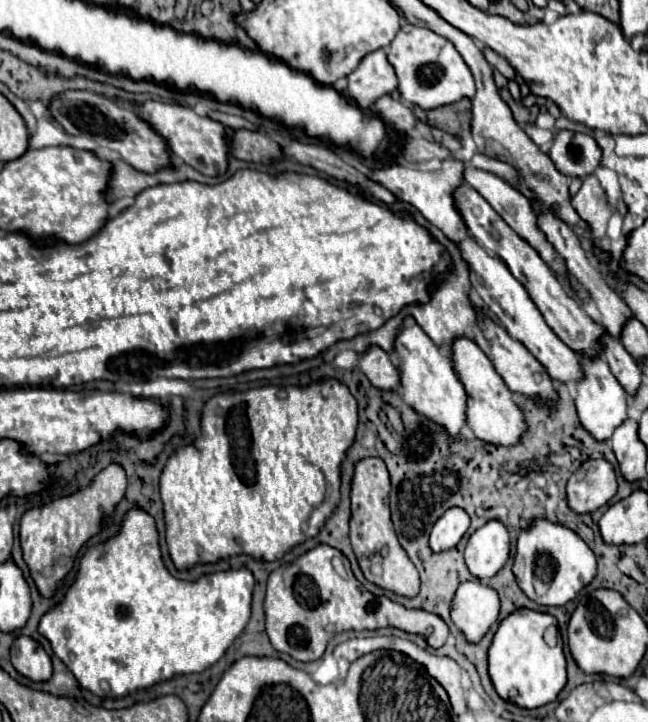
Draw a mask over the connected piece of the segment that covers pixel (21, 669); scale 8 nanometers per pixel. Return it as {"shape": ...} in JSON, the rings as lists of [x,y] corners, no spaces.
{"shape":[[[19,636],[11,646],[11,664],[21,676],[33,682],[45,682],[53,674],[51,660],[43,646],[27,636]]]}

